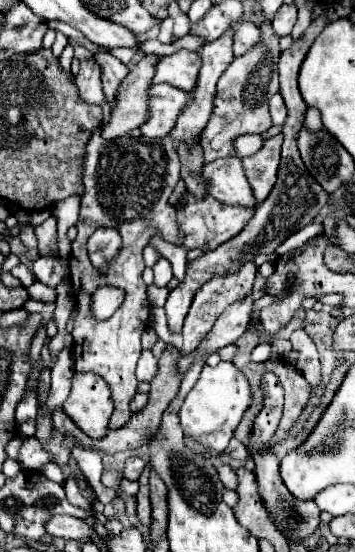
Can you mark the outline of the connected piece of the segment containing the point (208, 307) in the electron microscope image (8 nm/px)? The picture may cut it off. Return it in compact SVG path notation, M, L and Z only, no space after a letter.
M247 262L243 264L243 270L239 270L239 274L229 274L227 278L213 278L211 282L207 282L207 286L203 286L199 290L199 294L195 294L193 298L193 304L189 308L189 314L185 318L185 324L183 324L183 346L181 346L181 354L187 356L191 354L199 342L207 336L207 332L213 328L215 324L215 318L219 318L219 314L231 306L231 302L237 302L239 298L243 298L243 294L251 294L251 288L253 288L253 280L255 280L255 274L257 274L257 266L253 262Z

